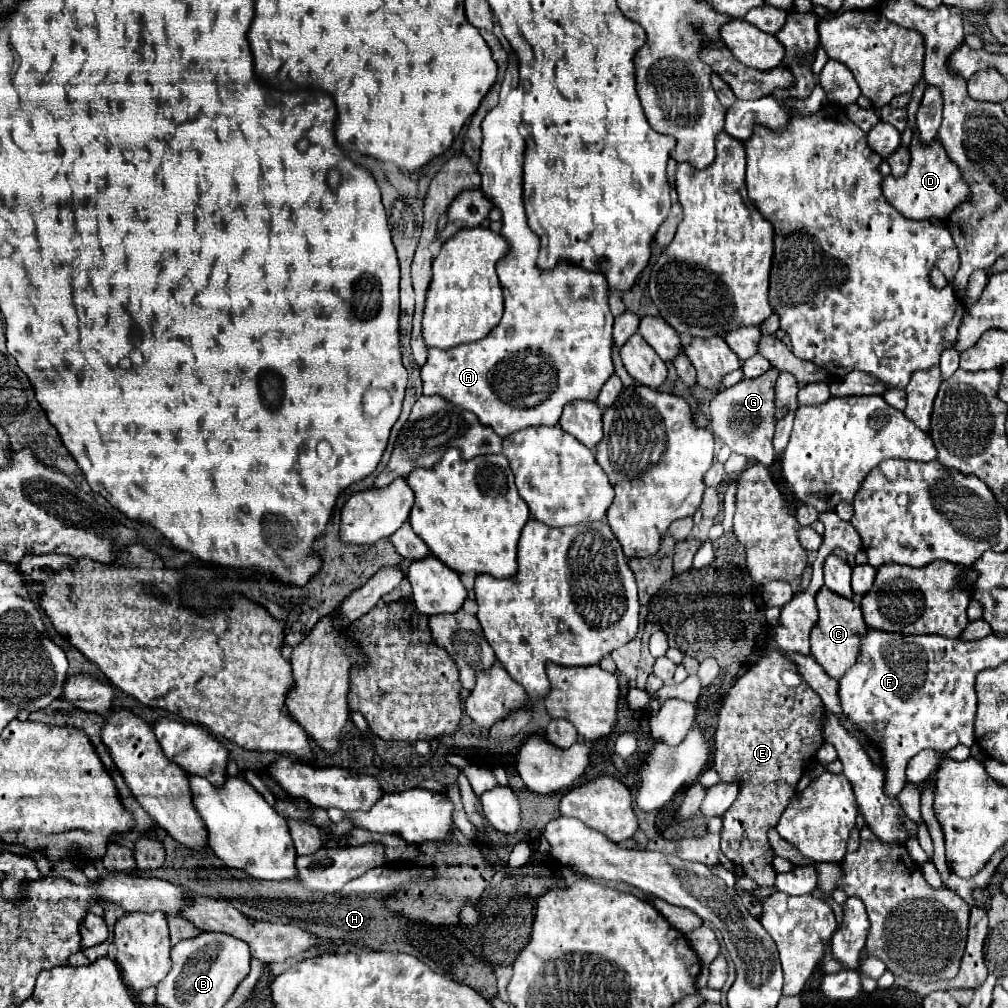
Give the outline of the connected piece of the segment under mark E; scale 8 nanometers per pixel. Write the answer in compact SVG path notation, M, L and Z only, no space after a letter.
M776 651L764 653L764 655L758 659L758 663L752 665L752 667L734 683L734 687L728 691L728 695L726 695L726 699L724 699L724 705L722 705L722 709L720 709L720 713L718 713L718 729L716 729L716 737L714 737L714 767L718 769L720 779L722 779L722 781L732 781L734 777L740 779L740 793L738 793L736 801L732 803L732 807L724 813L722 853L724 853L734 865L738 865L738 867L742 869L742 875L744 875L744 877L750 877L750 879L758 885L758 889L754 891L754 895L756 895L758 899L764 899L764 897L770 897L772 893L776 893L776 887L774 887L776 873L774 873L774 869L772 869L772 853L770 853L770 843L768 843L768 829L778 823L782 811L786 809L786 805L788 805L790 799L794 797L794 789L796 789L796 785L798 785L798 781L800 781L800 777L802 777L802 773L804 773L804 769L806 769L806 765L814 761L816 751L818 751L818 749L822 747L822 743L824 743L824 739L822 739L822 727L820 727L822 701L820 701L818 693L816 693L810 685L806 685L805 681L802 681L798 687L786 687L786 685L782 683L782 672L786 669L794 669L794 663L792 663L792 661L790 661L790 663L784 663L784 659L786 659L786 657L782 657L782 655L776 653Z

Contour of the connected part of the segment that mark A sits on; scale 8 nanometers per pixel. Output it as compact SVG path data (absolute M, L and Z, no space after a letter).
M514 53L508 55L508 69L506 69L506 75L504 75L504 81L502 81L502 91L500 91L500 103L484 117L482 121L482 135L484 135L484 141L482 141L482 155L480 155L480 163L478 163L478 171L482 175L482 191L486 197L490 197L494 201L494 205L502 211L502 237L506 237L506 241L510 243L510 253L498 261L496 265L496 271L498 271L498 277L500 277L500 285L502 285L502 291L504 291L504 317L502 321L492 329L492 333L482 339L482 341L476 341L476 343L470 343L470 345L458 345L454 349L428 349L428 361L422 365L422 383L424 383L424 395L442 395L446 401L466 409L466 411L472 411L478 415L478 419L484 423L484 425L490 425L500 437L508 437L510 433L514 431L520 431L524 427L538 427L538 425L558 425L558 419L562 415L562 409L564 405L572 403L572 401L578 401L578 399L584 399L584 401L596 401L598 399L598 393L604 385L604 381L608 381L616 371L614 371L614 361L612 361L612 325L614 325L614 317L608 309L608 287L606 287L606 279L602 273L590 273L586 269L580 269L576 265L566 265L566 263L560 263L556 265L556 269L552 271L542 271L536 267L536 257L538 257L538 237L534 237L532 229L528 229L528 223L526 223L526 215L524 215L524 205L522 205L522 165L524 165L524 137L518 133L518 127L510 121L510 113L508 113L508 105L506 105L506 99L508 99L508 93L512 89L518 87L518 57Z

